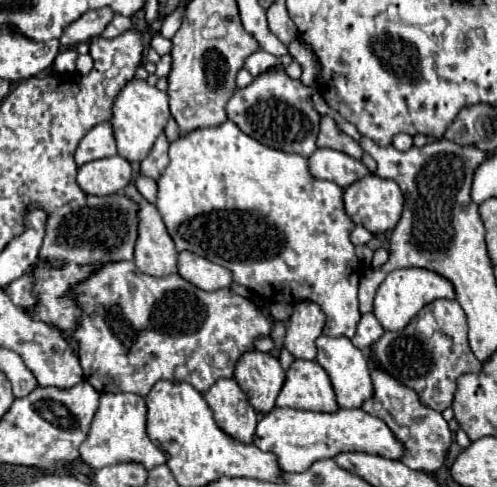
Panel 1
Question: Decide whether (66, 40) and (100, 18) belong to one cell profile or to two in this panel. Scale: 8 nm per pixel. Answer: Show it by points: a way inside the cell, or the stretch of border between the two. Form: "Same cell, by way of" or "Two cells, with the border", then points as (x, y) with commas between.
Same cell, by way of (83, 33)

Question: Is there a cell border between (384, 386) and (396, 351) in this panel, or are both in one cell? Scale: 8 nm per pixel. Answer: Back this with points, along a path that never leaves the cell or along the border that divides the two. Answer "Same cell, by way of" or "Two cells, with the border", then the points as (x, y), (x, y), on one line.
Two cells, with the border (369, 356), (372, 357), (378, 369), (385, 370), (386, 373), (390, 374), (390, 377), (398, 380), (403, 386), (414, 390), (421, 402)

